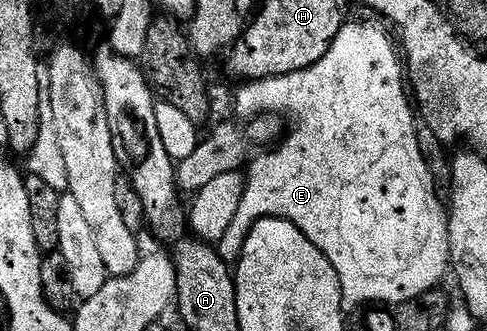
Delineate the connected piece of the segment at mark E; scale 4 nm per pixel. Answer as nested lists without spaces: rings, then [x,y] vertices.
[[[348,21],[336,34],[326,56],[323,56],[323,59],[317,61],[311,68],[288,73],[287,76],[264,78],[238,85],[241,87],[237,90],[237,110],[244,117],[241,117],[242,119],[250,120],[265,114],[280,116],[294,114],[297,117],[297,127],[284,135],[283,141],[280,143],[282,146],[278,150],[273,150],[270,154],[263,154],[267,152],[258,153],[261,155],[257,159],[254,157],[248,163],[249,174],[247,173],[245,178],[245,191],[239,204],[239,210],[235,212],[235,220],[231,224],[231,228],[227,228],[227,234],[221,238],[219,243],[221,259],[230,264],[236,263],[237,259],[241,257],[241,249],[251,228],[260,218],[282,218],[295,224],[295,228],[299,228],[299,232],[303,232],[303,236],[307,236],[307,240],[311,240],[311,244],[315,244],[315,248],[319,248],[319,252],[323,252],[323,256],[327,256],[327,260],[331,260],[331,268],[335,268],[335,272],[339,276],[341,301],[346,307],[361,306],[364,302],[373,302],[369,304],[410,302],[416,298],[424,298],[426,294],[430,294],[441,284],[440,281],[444,274],[448,273],[451,264],[449,216],[446,207],[444,205],[441,207],[441,198],[437,195],[433,174],[429,171],[429,166],[421,150],[415,128],[417,118],[407,91],[405,72],[402,72],[399,60],[401,61],[400,55],[397,56],[392,40],[379,27],[365,22],[349,23]]]

